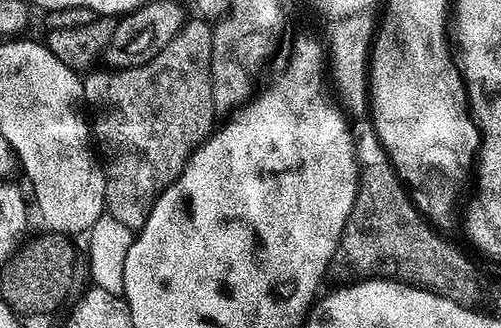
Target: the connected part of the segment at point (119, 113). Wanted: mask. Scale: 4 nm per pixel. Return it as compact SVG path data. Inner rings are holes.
M193 22L151 62L123 70L95 69L84 78L84 102L92 115L92 138L106 172L107 209L134 232L147 223L160 196L216 129L214 32L209 25Z

